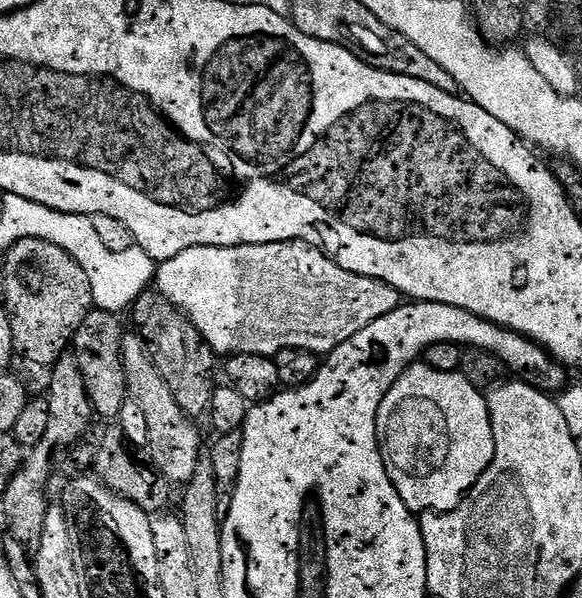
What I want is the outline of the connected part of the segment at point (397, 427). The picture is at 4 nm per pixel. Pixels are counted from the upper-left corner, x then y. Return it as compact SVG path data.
M415 364L406 369L396 384L392 384L388 396L384 396L378 413L378 448L388 476L396 492L400 492L400 500L404 500L415 516L427 512L446 514L456 509L492 464L494 437L486 399L487 395L477 390L460 372L436 372L436 368L425 364Z

